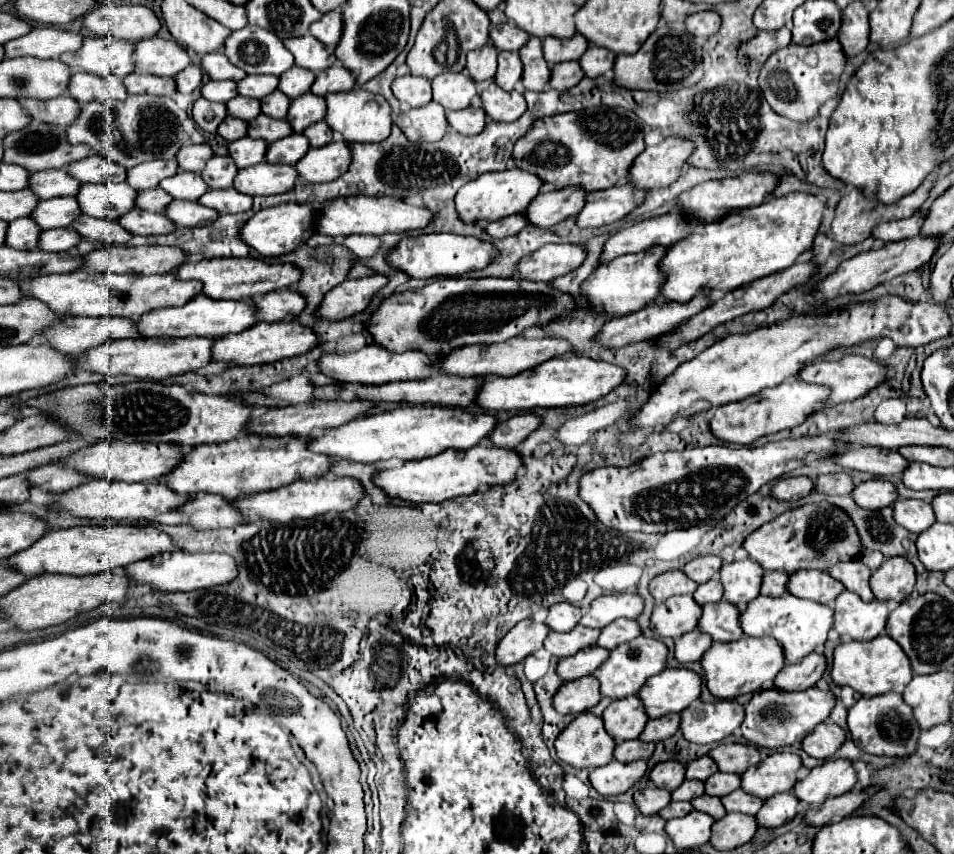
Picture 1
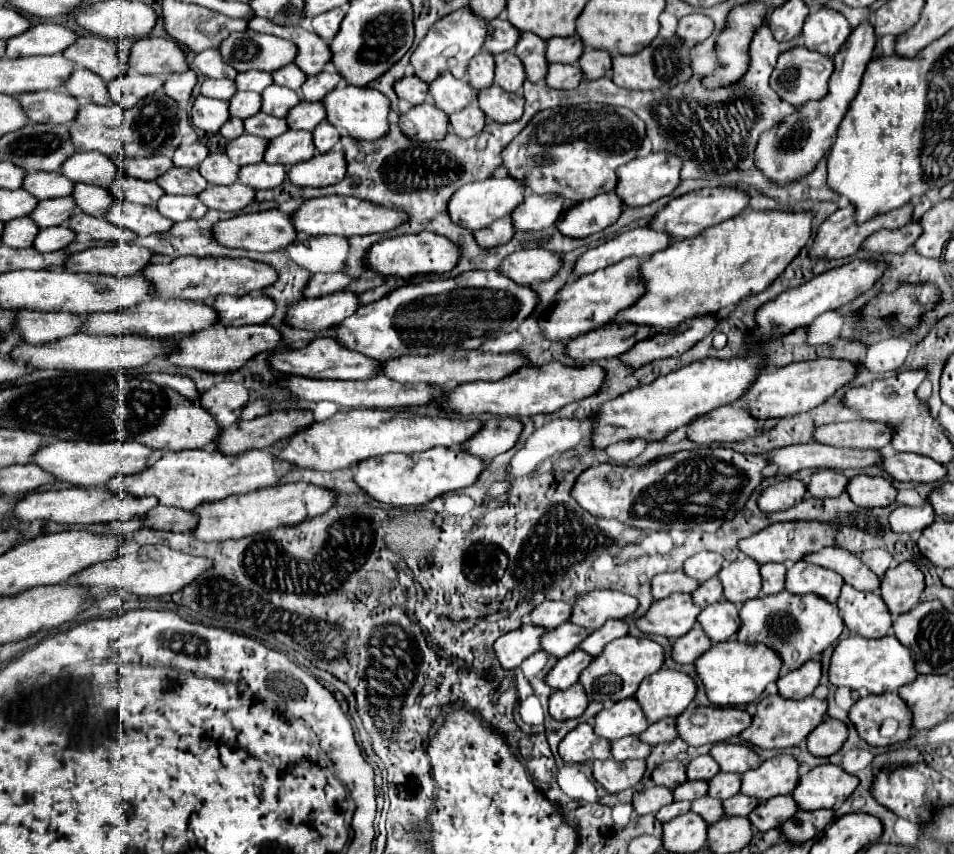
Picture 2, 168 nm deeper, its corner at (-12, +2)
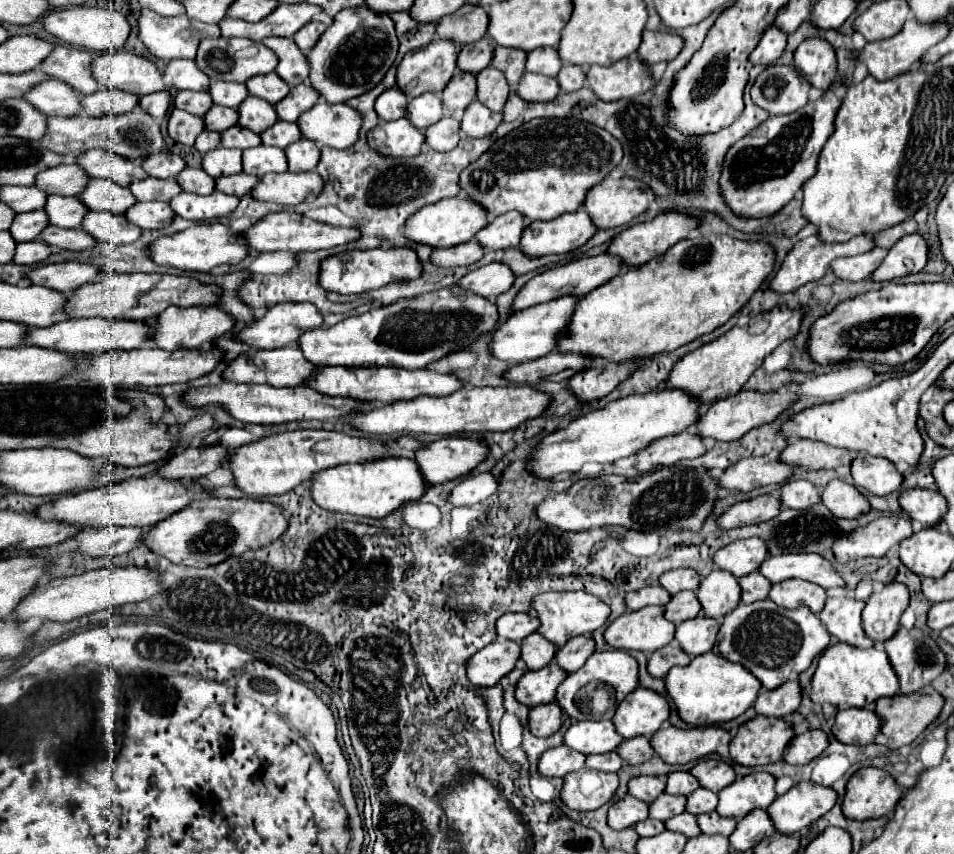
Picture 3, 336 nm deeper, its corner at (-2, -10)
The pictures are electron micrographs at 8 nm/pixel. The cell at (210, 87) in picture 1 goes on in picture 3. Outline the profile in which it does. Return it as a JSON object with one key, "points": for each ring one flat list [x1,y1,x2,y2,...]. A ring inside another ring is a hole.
{"points":[[178,92,174,96,174,106,194,116,204,116,204,112,208,112,208,108,212,106,212,100,208,92]]}

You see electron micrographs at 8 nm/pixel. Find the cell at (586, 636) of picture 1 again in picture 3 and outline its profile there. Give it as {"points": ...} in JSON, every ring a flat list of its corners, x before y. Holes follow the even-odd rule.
{"points":[[540,634,526,636,520,642,520,648,522,648,520,658,528,666,528,670,540,670,540,668,544,668,548,662,552,662,552,658,556,654,556,646,548,644,548,640,544,640]]}

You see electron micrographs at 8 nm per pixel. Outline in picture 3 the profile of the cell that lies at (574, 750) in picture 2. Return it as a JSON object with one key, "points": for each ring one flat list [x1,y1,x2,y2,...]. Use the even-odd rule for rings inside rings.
{"points":[[556,746,540,756,538,772,544,778,564,778,566,774,584,768,584,760,586,756,580,756,578,752,572,752,564,746]]}

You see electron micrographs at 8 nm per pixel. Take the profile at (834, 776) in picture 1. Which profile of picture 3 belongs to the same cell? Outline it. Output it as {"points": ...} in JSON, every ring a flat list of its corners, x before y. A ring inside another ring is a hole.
{"points":[[798,782,784,796,768,806,768,816,780,834,798,834,836,804,836,792,830,786]]}

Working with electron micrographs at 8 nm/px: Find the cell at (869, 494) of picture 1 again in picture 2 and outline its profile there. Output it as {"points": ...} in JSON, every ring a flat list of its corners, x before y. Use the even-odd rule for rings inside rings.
{"points":[[854,476,846,488,852,502,862,508,892,506,896,502,898,490,884,476]]}

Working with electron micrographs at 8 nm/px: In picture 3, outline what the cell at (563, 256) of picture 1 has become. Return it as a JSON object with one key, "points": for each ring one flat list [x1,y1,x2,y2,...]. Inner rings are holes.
{"points":[[488,264,476,270,470,270,464,278,460,278,458,286,462,290,470,290,486,300,494,300,498,294,506,292,514,282,512,272,504,268,504,264]]}

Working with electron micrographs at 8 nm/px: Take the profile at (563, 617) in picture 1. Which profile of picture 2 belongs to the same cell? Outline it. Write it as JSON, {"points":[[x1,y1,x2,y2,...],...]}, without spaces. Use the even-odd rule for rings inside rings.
{"points":[[544,602,534,608,530,614,530,620,546,630,554,630,564,622,570,622,572,616,572,604,568,602]]}

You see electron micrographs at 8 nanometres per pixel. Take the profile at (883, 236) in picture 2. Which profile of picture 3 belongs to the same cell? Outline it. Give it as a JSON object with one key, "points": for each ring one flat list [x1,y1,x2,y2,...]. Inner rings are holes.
{"points":[[874,248,870,252,852,256,852,258,840,258,832,262,832,272,836,278,840,280,848,280,848,282,858,282,868,278,884,260,884,256,888,254,888,250,884,248]]}

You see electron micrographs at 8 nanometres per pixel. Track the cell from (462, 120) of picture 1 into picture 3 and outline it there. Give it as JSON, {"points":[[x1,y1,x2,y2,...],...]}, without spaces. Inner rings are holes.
{"points":[[444,116,436,124,432,124,432,128,428,128,424,132,424,136,426,136,426,144,432,150,448,152,448,150,456,148,458,140,460,140,460,122,454,120,454,118]]}

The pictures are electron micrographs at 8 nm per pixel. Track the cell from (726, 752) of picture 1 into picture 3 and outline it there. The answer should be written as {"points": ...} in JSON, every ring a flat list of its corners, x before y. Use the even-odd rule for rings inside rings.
{"points":[[722,760,698,762,690,772,700,782,702,788,712,790,712,792,720,792,722,788,730,786,736,780,736,774,734,774,732,766,722,762]]}

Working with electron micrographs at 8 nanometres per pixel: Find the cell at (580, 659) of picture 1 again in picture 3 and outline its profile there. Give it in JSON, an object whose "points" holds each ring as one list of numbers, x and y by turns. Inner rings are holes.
{"points":[[550,662,542,670,536,670,536,672,528,670,518,680,514,698,530,708,538,704,548,704,556,698,556,688,562,684,566,676,568,674,556,662]]}

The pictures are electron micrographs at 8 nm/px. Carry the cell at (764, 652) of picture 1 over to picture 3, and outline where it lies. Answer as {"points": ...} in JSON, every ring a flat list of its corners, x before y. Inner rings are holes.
{"points":[[714,652,692,658,688,666,672,668,664,676,664,682,668,696,676,704,678,716,692,726,724,724,738,718,742,712,752,708,762,686,742,664,732,664]]}

